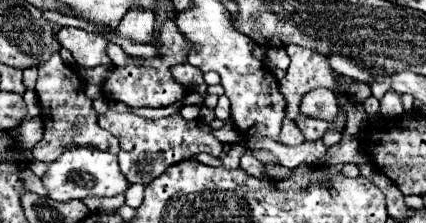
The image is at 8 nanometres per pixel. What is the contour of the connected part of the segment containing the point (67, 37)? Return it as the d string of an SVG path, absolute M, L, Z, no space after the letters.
M60 28L58 40L64 48L68 48L76 60L76 64L84 68L96 68L100 64L112 64L110 56L106 54L108 44L112 42L110 34L100 32L86 32L82 28Z

